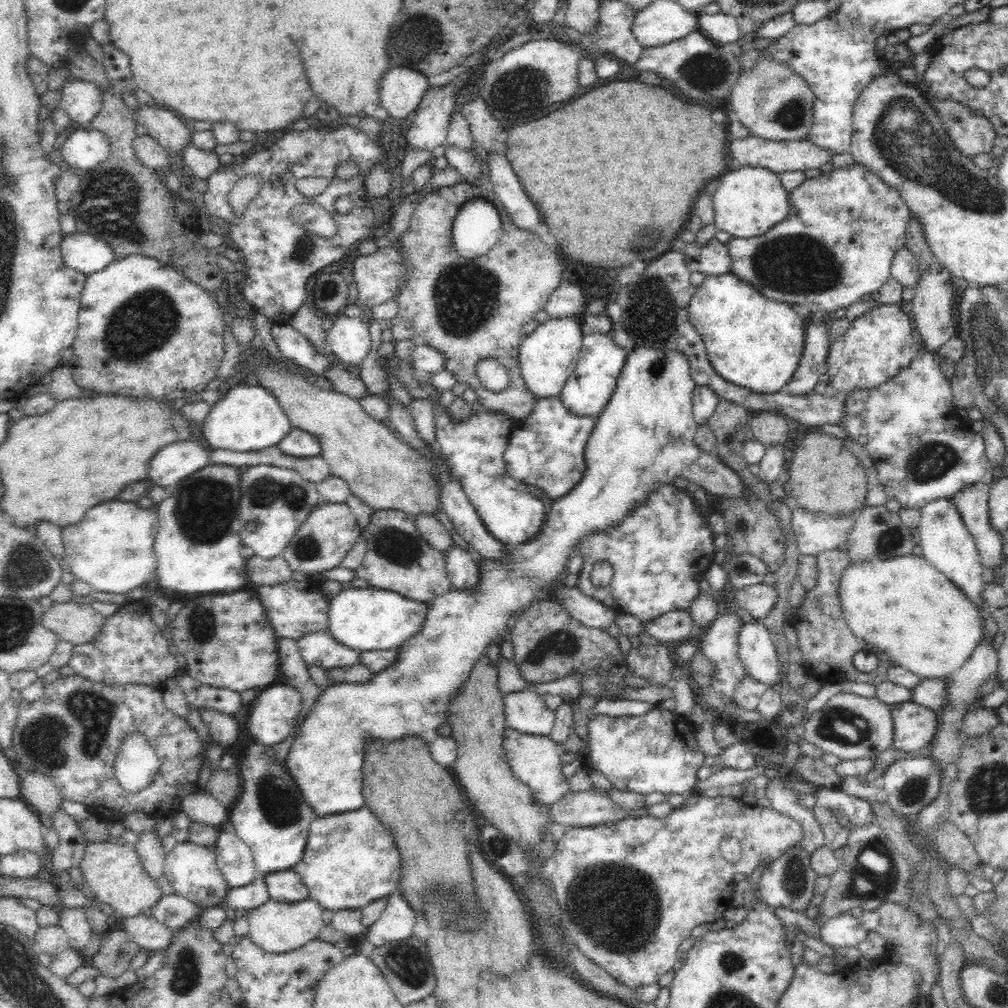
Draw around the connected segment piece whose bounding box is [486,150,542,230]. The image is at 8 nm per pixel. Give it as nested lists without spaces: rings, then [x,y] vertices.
[[[490,150],[486,160],[489,170],[488,180],[492,183],[491,189],[505,206],[512,222],[524,230],[530,230],[542,224],[540,212],[524,194],[522,185],[518,182],[518,177],[504,153]]]

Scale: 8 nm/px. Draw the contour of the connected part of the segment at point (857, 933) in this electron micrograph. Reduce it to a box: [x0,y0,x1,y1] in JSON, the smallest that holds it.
[818,913,869,948]

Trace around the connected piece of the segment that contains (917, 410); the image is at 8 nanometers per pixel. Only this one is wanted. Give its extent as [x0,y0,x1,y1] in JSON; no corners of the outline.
[839,350,993,510]

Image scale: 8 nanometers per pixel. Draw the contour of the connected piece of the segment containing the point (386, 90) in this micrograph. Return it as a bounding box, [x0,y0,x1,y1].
[378,66,428,119]

